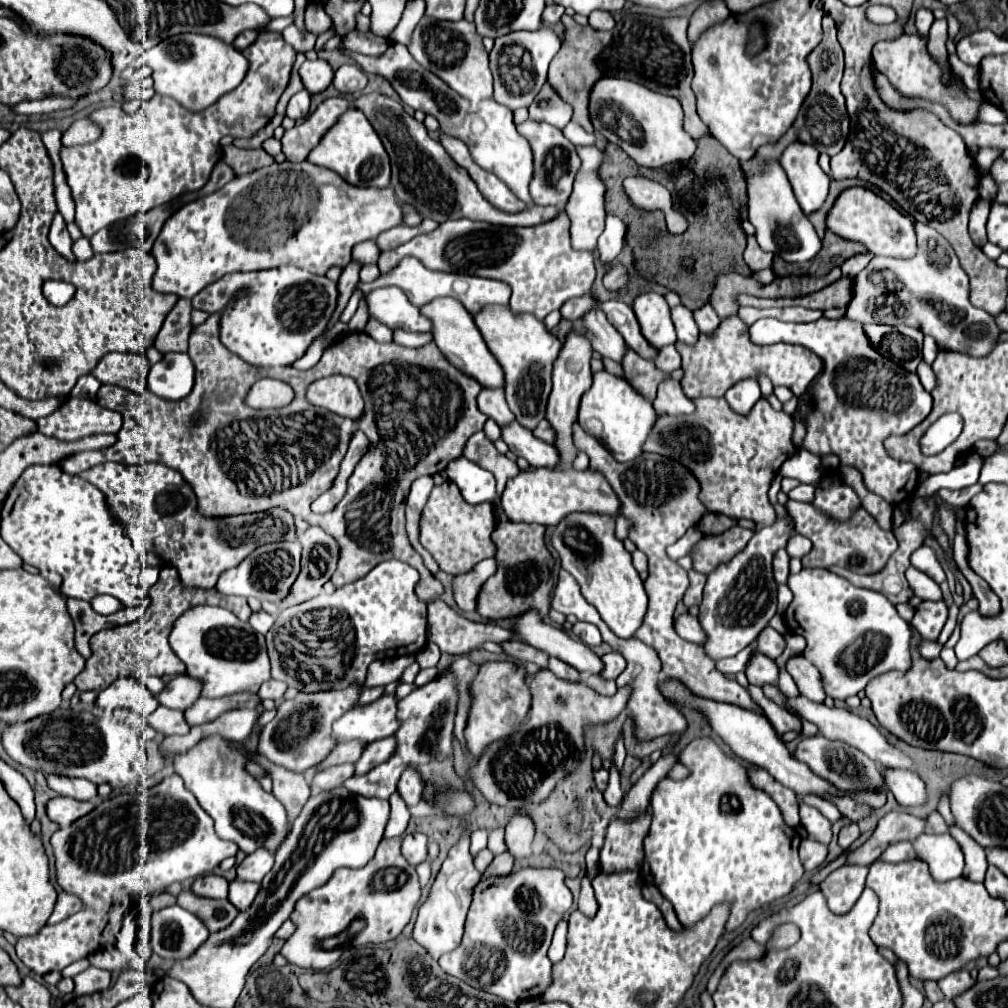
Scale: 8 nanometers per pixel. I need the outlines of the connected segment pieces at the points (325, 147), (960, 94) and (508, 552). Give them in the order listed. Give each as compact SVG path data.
M350 107L346 113L342 113L342 119L338 119L338 121L344 121L344 123L336 123L334 127L330 127L330 131L326 133L326 137L322 137L322 141L310 151L308 161L314 163L314 165L320 165L320 167L336 171L350 185L388 187L390 185L390 159L388 159L388 153L384 151L380 137L376 135L376 131L368 123L368 119L362 115L362 111L358 111L356 107Z
M900 35L890 41L878 41L872 49L872 59L876 63L876 69L888 77L890 85L902 95L902 97L918 97L928 99L932 103L938 103L948 109L950 117L962 125L972 125L978 121L978 111L982 101L974 101L966 95L966 89L962 81L950 73L948 83L944 81L942 67L932 59L932 55L926 49L926 39L920 35Z
M498 523L492 533L496 545L498 571L482 585L476 611L486 619L512 619L530 607L536 607L544 617L548 615L548 595L554 587L554 559L544 543L544 527L538 523Z

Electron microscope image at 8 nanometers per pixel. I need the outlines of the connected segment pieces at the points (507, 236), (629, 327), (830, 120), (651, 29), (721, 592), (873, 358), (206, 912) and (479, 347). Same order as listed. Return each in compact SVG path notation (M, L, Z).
M560 211L560 215L550 223L538 227L500 227L470 219L444 221L432 233L418 235L396 249L380 251L378 269L390 271L390 267L406 255L416 257L432 271L500 279L512 287L510 307L516 313L532 313L542 321L550 311L560 309L570 297L586 295L596 277L594 253L574 251L570 247L568 223L564 211Z
M606 301L606 303L602 303L602 309L604 309L608 321L626 339L626 345L632 351L636 351L644 359L654 359L654 355L658 351L654 347L650 347L650 343L646 343L646 339L642 337L640 325L638 325L636 315L630 305L626 305L622 301Z
M832 17L822 19L822 29L824 29L824 39L808 57L808 63L812 69L812 89L804 99L794 125L778 141L782 141L784 147L790 145L792 141L802 141L802 143L810 143L820 153L836 155L844 147L848 137L848 113L844 105L844 95L840 93L844 59L842 59L842 47L836 39L836 25Z
M626 13L622 15L620 23L616 23L610 31L594 31L588 25L578 25L568 15L562 15L562 23L566 25L566 41L550 63L548 83L562 101L572 105L572 121L584 127L584 131L594 131L588 117L588 93L594 81L600 77L622 77L636 81L656 93L676 97L684 109L686 131L694 139L708 133L708 127L700 121L696 113L696 97L690 89L694 69L690 61L692 47L686 39L688 17L652 17Z
M790 515L776 517L772 525L754 533L746 549L740 551L730 563L718 567L718 571L708 575L704 587L704 599L700 603L700 627L706 633L704 651L714 661L732 657L744 647L748 647L758 633L768 625L776 613L776 583L772 577L772 557L780 547L786 547L794 531L794 521Z
M822 317L814 323L784 323L778 319L758 319L754 325L750 325L748 335L750 335L750 341L760 347L772 345L772 343L804 345L810 351L814 351L816 355L820 355L824 361L824 369L822 369L820 377L812 385L808 385L808 391L804 391L800 397L804 401L810 401L812 411L800 413L796 409L792 413L792 417L794 419L800 417L800 421L806 427L806 435L802 439L802 449L806 449L818 457L828 455L828 453L838 455L842 465L856 467L864 477L864 485L872 493L878 493L880 497L884 497L890 505L898 505L898 503L910 499L918 485L918 469L912 463L892 459L886 453L882 441L888 435L906 435L910 429L914 429L918 423L922 423L928 417L928 413L932 409L932 395L922 387L918 375L902 369L892 359L886 359L884 355L880 355L872 347L868 335L864 333L864 325L858 321L852 321L848 317L842 317L842 319Z
M184 887L178 893L176 903L186 911L192 911L198 919L202 919L202 923L208 927L210 933L220 931L222 927L228 927L238 915L238 909L228 899L198 897L190 891L190 887Z
M450 297L432 299L422 307L422 315L428 317L432 323L432 331L430 331L432 341L454 367L458 367L466 375L474 375L474 379L478 379L480 385L504 387L502 367L498 365L494 355L490 355L478 327L474 325L472 315L466 311L466 307L462 307L462 303L458 303L458 299L450 299Z

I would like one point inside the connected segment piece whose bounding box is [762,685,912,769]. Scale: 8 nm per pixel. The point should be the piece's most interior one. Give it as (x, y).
(834, 723)

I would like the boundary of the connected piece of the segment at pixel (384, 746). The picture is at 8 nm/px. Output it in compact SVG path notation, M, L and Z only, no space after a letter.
M386 737L386 739L378 739L374 743L368 743L368 747L364 749L362 757L356 763L356 773L358 775L368 773L376 765L390 759L394 755L394 751L396 751L396 739L394 737Z

